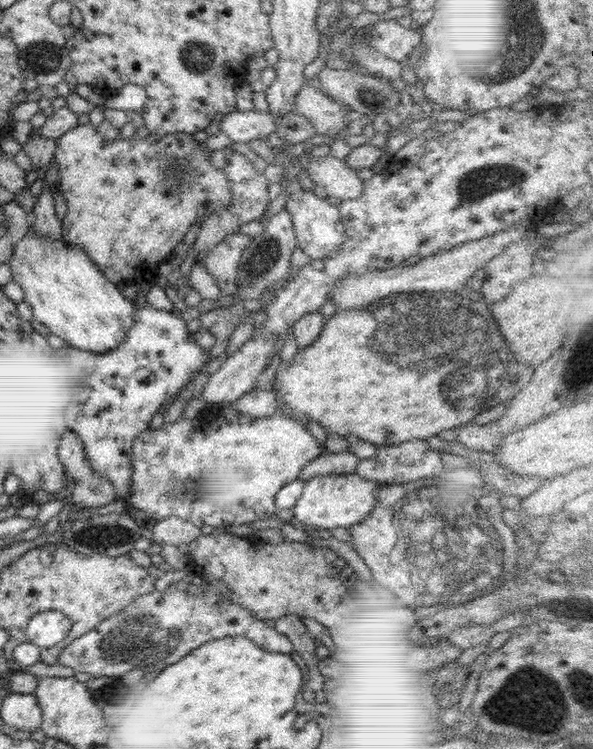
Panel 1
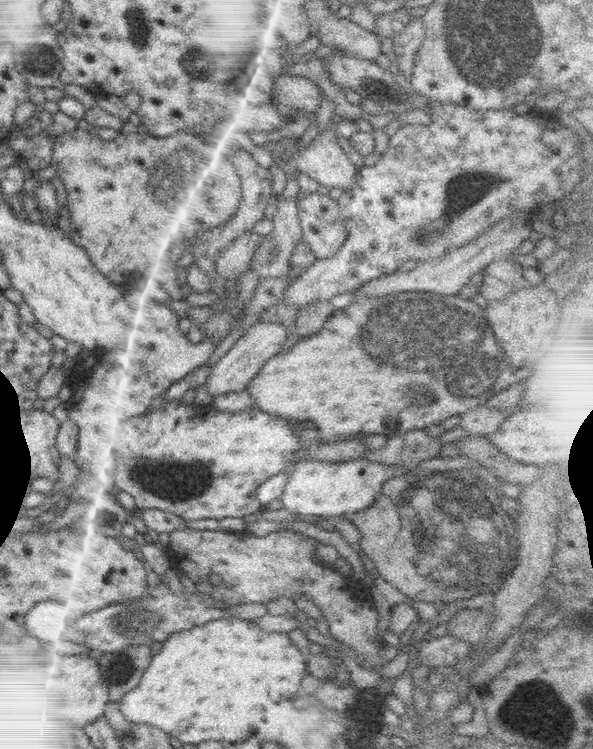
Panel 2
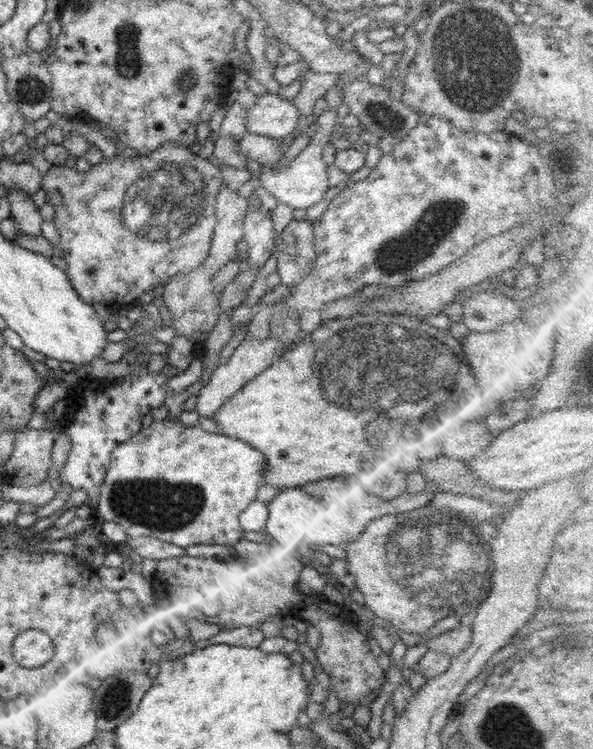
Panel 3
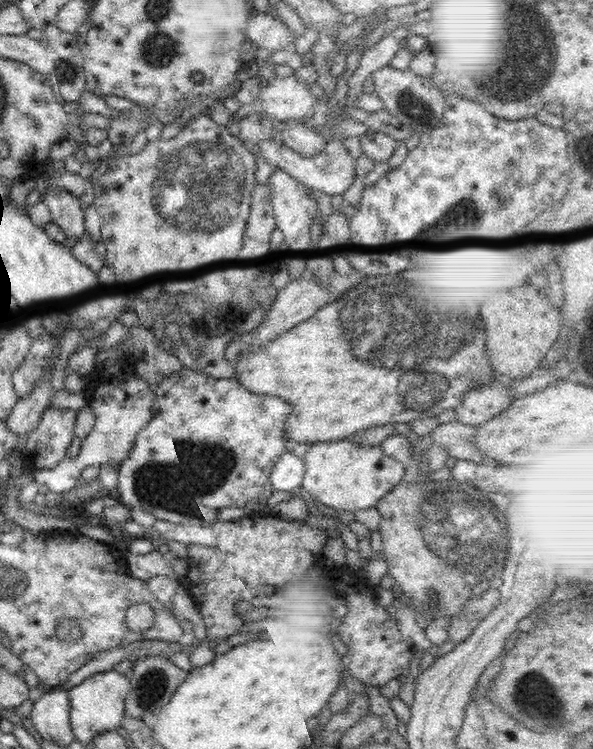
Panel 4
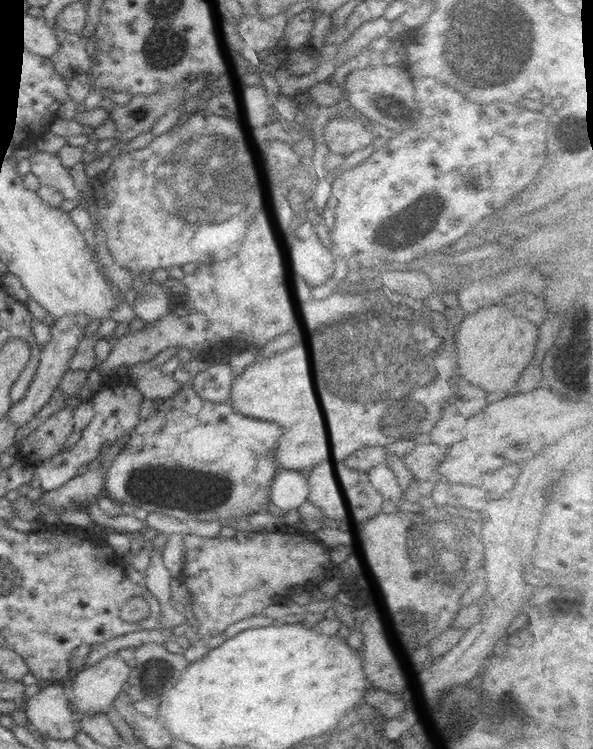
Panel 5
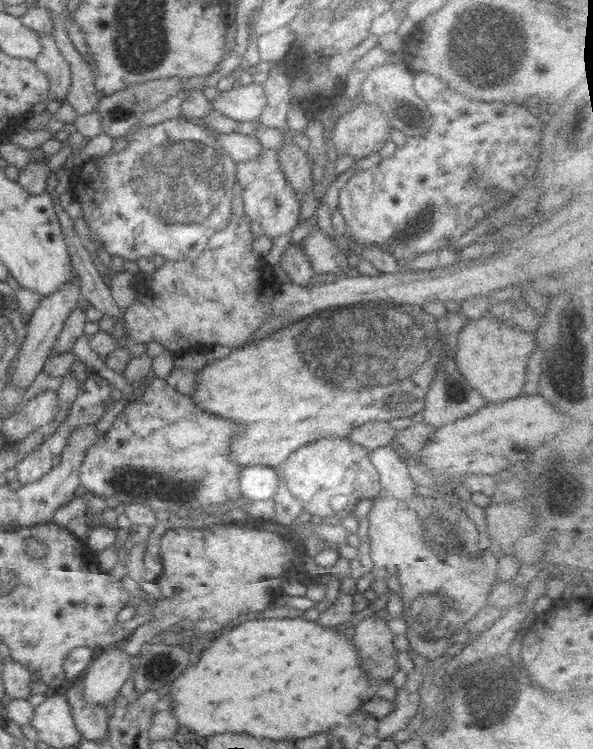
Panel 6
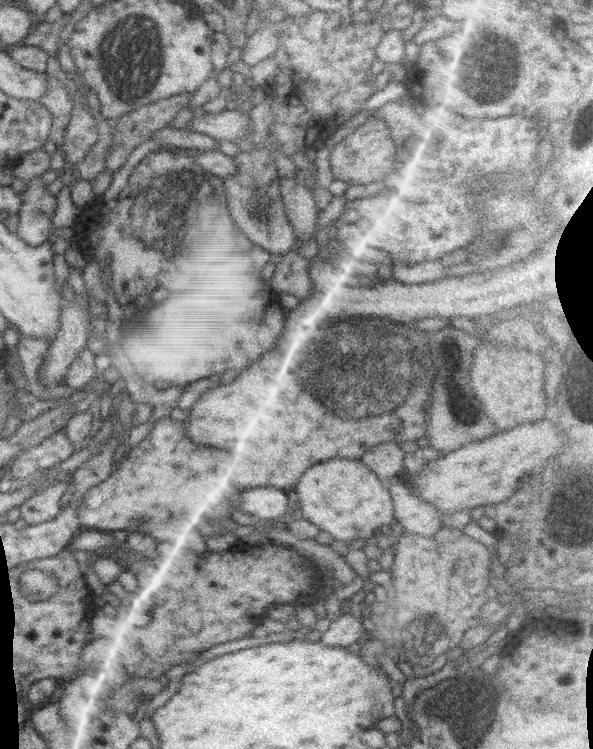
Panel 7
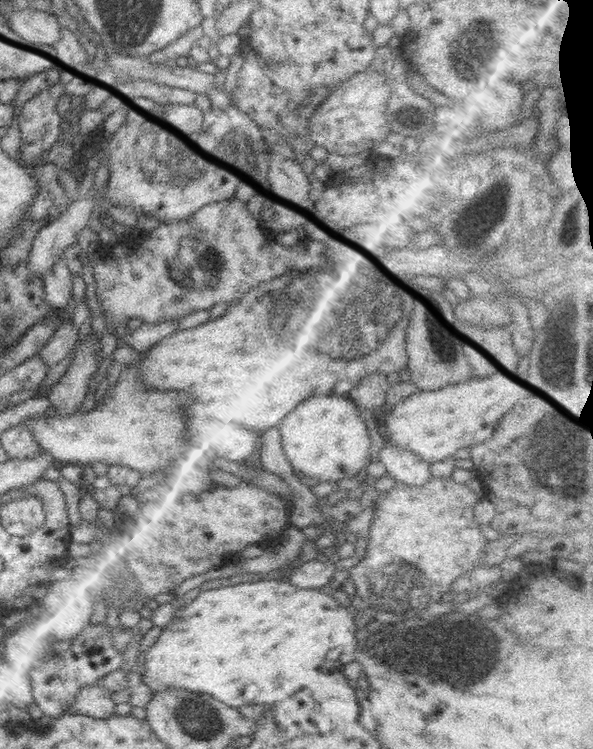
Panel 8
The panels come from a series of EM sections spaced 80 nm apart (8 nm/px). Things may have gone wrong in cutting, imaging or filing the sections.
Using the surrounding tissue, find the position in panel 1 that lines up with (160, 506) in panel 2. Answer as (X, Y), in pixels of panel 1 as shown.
(174, 516)

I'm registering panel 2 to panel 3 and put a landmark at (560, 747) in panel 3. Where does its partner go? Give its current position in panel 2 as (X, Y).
(590, 722)

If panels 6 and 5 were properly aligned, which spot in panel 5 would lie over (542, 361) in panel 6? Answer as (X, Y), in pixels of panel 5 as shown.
(545, 356)

